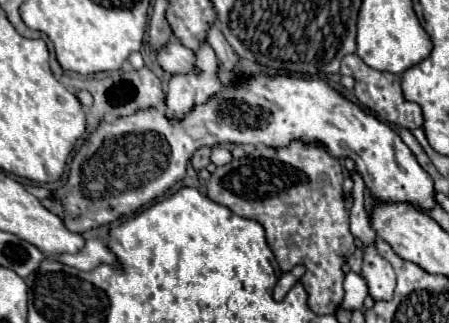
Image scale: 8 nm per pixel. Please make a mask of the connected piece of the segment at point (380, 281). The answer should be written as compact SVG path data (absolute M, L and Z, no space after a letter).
M365 246L365 258L363 258L363 274L369 286L369 294L375 300L387 300L393 294L395 288L395 272L387 260L383 260L377 250L371 246Z

